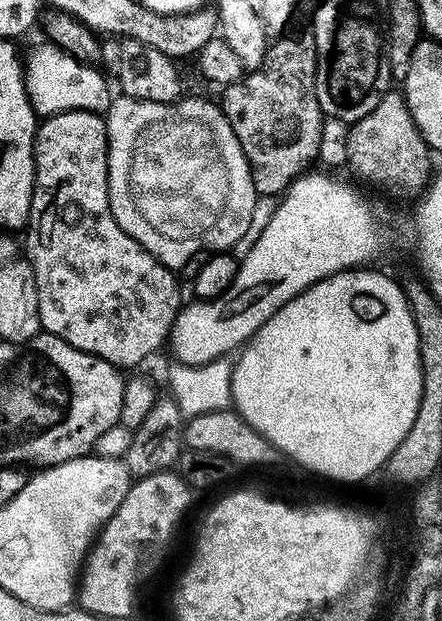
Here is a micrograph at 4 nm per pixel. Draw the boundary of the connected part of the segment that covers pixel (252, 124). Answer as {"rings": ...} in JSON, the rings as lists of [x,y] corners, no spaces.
{"rings":[[[310,29],[294,31],[271,40],[262,65],[241,74],[238,81],[227,84],[218,98],[220,111],[226,121],[230,121],[230,129],[234,129],[234,137],[238,137],[238,145],[242,145],[242,153],[250,165],[257,196],[276,197],[287,191],[293,179],[305,174],[311,168],[308,166],[320,155],[320,134],[324,131],[326,119],[320,114],[316,96],[318,45]]]}

